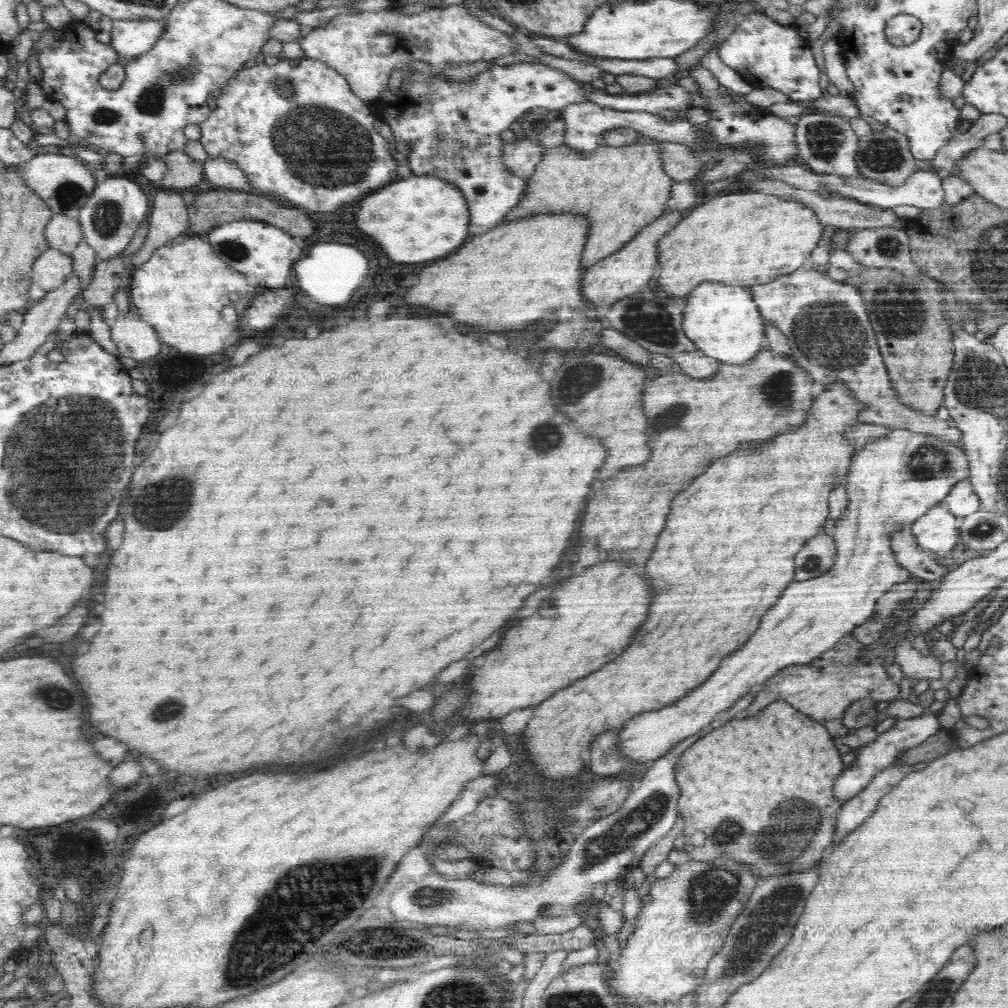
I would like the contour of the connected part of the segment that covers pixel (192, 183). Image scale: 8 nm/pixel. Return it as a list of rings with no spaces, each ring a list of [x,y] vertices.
[[[176,149],[165,155],[166,174],[157,183],[158,188],[174,189],[202,189],[205,185],[202,179],[200,161],[192,159],[183,149]]]

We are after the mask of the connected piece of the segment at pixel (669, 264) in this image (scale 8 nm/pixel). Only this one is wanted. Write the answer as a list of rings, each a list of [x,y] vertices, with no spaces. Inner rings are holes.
[[[745,190],[744,193],[730,193],[716,197],[700,205],[693,206],[692,212],[687,211],[684,218],[658,241],[658,288],[660,288],[661,293],[666,292],[670,298],[679,299],[683,302],[691,296],[692,290],[702,282],[724,282],[728,286],[756,286],[772,282],[779,276],[790,274],[797,268],[810,264],[810,254],[812,254],[812,250],[816,248],[822,236],[823,227],[817,214],[811,208],[799,202],[792,202],[791,200],[784,200],[777,196],[750,190]]]

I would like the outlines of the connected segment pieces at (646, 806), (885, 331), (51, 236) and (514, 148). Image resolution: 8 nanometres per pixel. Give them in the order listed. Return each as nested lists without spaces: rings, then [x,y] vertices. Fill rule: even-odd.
[[[704,726],[695,734],[676,743],[665,755],[641,768],[640,779],[631,784],[628,796],[616,808],[616,812],[610,813],[608,816],[602,816],[602,820],[586,826],[582,832],[579,832],[576,835],[574,844],[570,846],[570,852],[564,856],[564,860],[560,860],[560,864],[554,870],[548,872],[548,876],[532,876],[526,886],[506,888],[506,886],[498,886],[498,884],[492,884],[492,886],[484,883],[476,884],[470,878],[468,880],[448,880],[448,878],[432,872],[430,875],[424,876],[424,879],[420,882],[407,883],[392,892],[388,900],[388,908],[398,920],[438,925],[450,930],[472,931],[504,929],[506,926],[514,926],[514,924],[520,924],[520,922],[534,922],[538,916],[569,914],[570,910],[574,910],[578,904],[588,902],[594,896],[596,886],[600,886],[604,882],[610,882],[610,880],[616,880],[616,878],[625,876],[628,873],[628,868],[618,868],[618,866],[638,864],[642,860],[642,856],[655,846],[660,838],[670,833],[679,816],[677,798],[680,790],[675,779],[675,764],[678,762],[678,756],[681,756],[687,748],[696,742],[696,739],[700,739],[700,736],[704,736],[708,730],[710,730],[710,726]]]
[[[866,265],[858,276],[848,278],[846,284],[860,290],[900,403],[925,416],[936,416],[938,409],[944,406],[945,383],[954,366],[952,324],[962,327],[968,320],[976,321],[982,309],[974,303],[960,303],[947,284],[926,276],[924,272],[918,276],[906,276],[893,268]],[[941,289],[945,289],[945,301],[940,301]]]
[[[54,213],[49,218],[44,237],[49,248],[60,249],[70,256],[78,243],[84,239],[79,221],[66,213]]]
[[[529,130],[525,140],[514,142],[514,144],[504,144],[501,161],[514,176],[529,177],[541,161],[545,149],[540,147],[540,143],[536,141],[535,136],[536,134]]]

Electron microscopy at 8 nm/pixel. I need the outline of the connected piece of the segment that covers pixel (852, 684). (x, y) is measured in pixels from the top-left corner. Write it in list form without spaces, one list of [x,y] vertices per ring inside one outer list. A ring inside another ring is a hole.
[[[845,634],[832,648],[809,663],[786,665],[763,682],[749,705],[750,710],[744,710],[746,715],[755,715],[766,705],[784,699],[796,710],[823,724],[832,738],[846,736],[848,729],[842,723],[842,716],[856,700],[872,698],[879,702],[891,702],[898,699],[900,692],[900,686],[886,674],[880,658],[872,658],[866,664],[858,662],[858,654],[862,650],[864,644],[856,642],[852,634]]]

